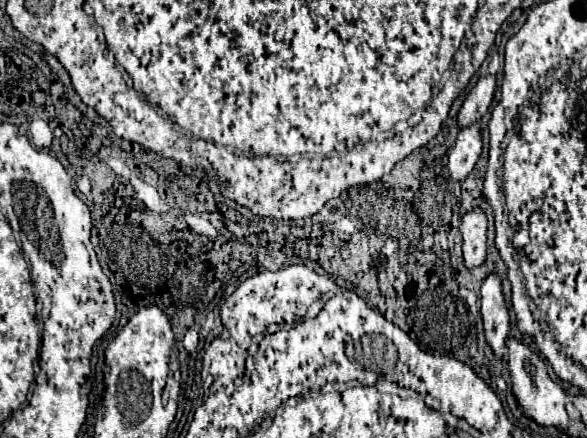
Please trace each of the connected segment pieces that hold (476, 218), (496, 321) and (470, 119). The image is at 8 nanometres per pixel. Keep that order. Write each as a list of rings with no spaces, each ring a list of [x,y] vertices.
[[[475,206],[471,212],[463,216],[461,234],[465,266],[477,268],[479,264],[483,264],[487,250],[487,216],[479,206]]]
[[[489,274],[481,286],[481,314],[485,326],[485,338],[491,344],[495,356],[505,356],[505,338],[509,336],[509,310],[505,306],[501,278]]]
[[[495,76],[479,78],[479,82],[473,86],[473,90],[469,92],[469,96],[465,98],[465,102],[459,110],[459,124],[461,126],[469,126],[469,124],[481,120],[481,116],[489,110],[491,102],[493,102],[495,88],[497,88]]]

